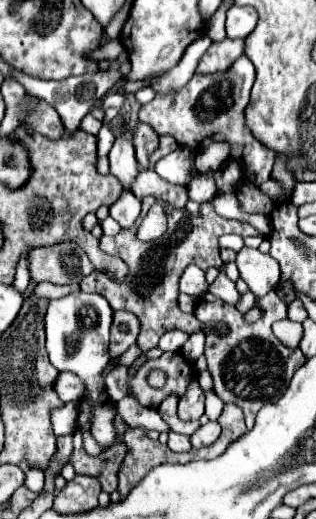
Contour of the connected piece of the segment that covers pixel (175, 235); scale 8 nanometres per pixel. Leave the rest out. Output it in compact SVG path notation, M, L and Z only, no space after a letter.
M144 198L141 215L132 229L122 229L114 237L104 235L100 239L100 249L106 255L118 257L128 265L128 269L132 273L132 277L128 277L128 285L120 285L120 283L112 281L108 277L108 273L104 273L104 271L94 271L92 275L88 275L80 281L82 291L98 293L98 295L108 299L112 309L130 311L140 319L142 331L138 335L138 347L142 351L148 351L148 349L156 347L160 335L166 333L168 329L180 329L180 331L186 331L186 333L196 333L196 331L202 329L200 321L196 321L194 315L182 313L178 309L178 281L180 281L184 269L192 263L198 265L202 271L206 271L208 267L218 267L218 269L222 267L222 259L220 259L220 251L218 251L218 237L222 233L238 233L242 237L246 237L246 235L264 237L250 223L238 221L238 219L218 217L214 213L212 205L204 203L200 217L192 217L186 209L168 209L168 231L166 231L166 235L160 241L146 243L146 241L140 241L136 237L136 225L139 225L154 203L156 203L155 198Z

